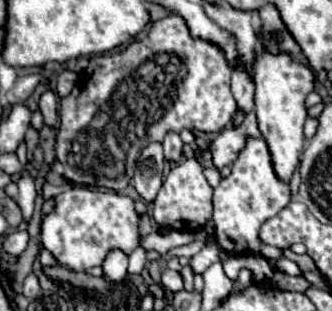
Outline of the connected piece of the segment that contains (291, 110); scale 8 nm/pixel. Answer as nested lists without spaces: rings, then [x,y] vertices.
[[[262,51],[254,61],[254,85],[256,85],[256,115],[260,133],[270,149],[274,173],[280,181],[290,183],[292,175],[300,163],[300,155],[304,149],[304,121],[306,121],[306,107],[304,99],[314,89],[314,73],[304,67],[302,63],[294,61],[290,55],[280,53],[272,55]]]

